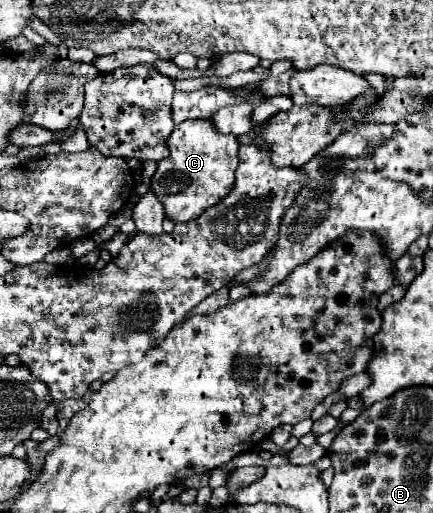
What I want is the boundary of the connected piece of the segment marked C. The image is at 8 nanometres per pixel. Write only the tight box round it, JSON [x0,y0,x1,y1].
[152,119,238,223]

